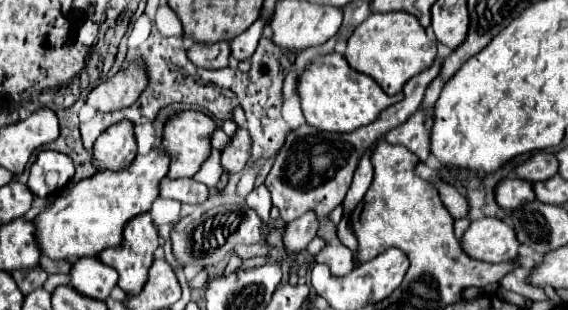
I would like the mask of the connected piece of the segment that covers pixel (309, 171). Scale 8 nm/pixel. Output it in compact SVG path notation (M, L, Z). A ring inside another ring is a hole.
M436 58L436 62L428 70L410 78L410 82L406 82L403 87L404 98L400 102L396 102L394 106L388 106L378 116L378 120L374 120L368 126L362 126L350 134L332 134L332 132L320 132L308 124L302 124L286 136L286 142L284 142L282 150L278 152L274 166L264 184L272 194L272 206L276 206L280 210L280 216L286 224L300 218L306 212L316 214L318 236L324 238L328 246L324 246L314 256L314 262L326 264L334 276L350 274L350 270L354 270L354 262L352 262L352 252L346 246L340 246L338 236L336 236L336 226L328 216L344 200L344 196L352 184L352 174L354 174L362 154L370 146L374 146L380 138L384 138L392 128L404 124L408 120L408 116L412 116L416 112L416 108L422 104L426 86L438 76L440 64L442 64L442 60Z

